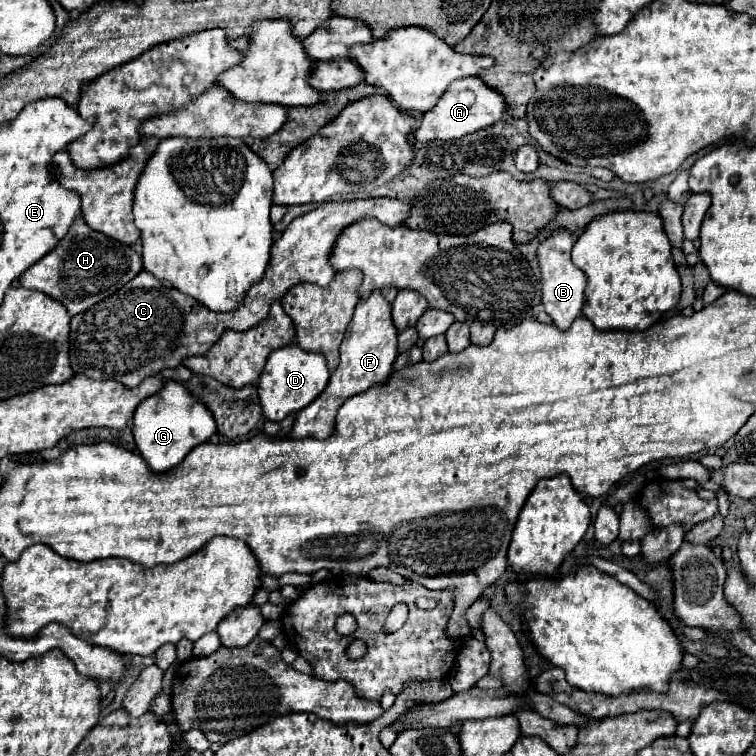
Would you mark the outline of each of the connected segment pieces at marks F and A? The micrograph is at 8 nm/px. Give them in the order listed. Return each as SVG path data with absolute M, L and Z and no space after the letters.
M375 291L369 299L359 301L353 313L353 319L345 331L345 339L341 343L341 363L331 375L325 391L305 409L297 413L297 419L291 429L291 439L315 437L327 439L333 435L335 417L343 401L355 393L363 393L369 387L383 385L393 373L393 361L397 357L397 329L391 319L391 305L383 299L379 291Z
M467 77L449 85L449 89L439 99L439 103L423 115L413 135L415 135L415 141L433 141L433 139L451 141L451 139L459 139L463 135L475 133L479 129L491 127L495 121L499 121L507 113L509 113L509 107L503 95L499 95L499 91L495 91L493 87L485 87L485 83L479 77Z

